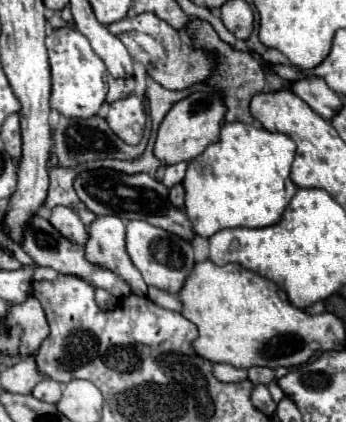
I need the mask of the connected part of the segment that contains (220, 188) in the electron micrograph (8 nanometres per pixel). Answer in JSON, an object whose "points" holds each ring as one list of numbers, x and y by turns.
{"points":[[226,122,220,130,220,142,210,144,192,160,182,180,186,186,186,214,194,232,210,238,224,228,264,228,280,222,282,212,298,190,290,180,294,156,296,144,290,136,252,124]]}

